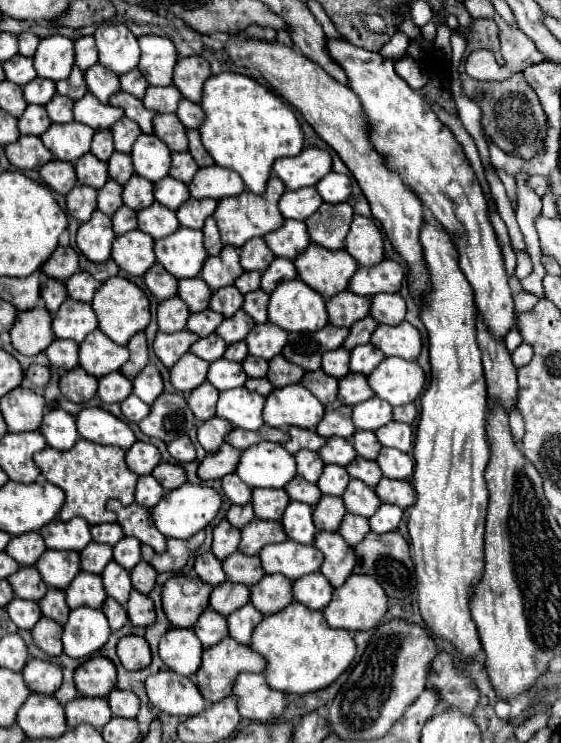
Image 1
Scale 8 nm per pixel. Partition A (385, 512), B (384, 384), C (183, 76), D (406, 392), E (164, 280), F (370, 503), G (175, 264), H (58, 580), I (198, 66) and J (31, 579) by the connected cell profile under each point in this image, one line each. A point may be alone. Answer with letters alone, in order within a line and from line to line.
A
B D
C I
E
F
G
H
J

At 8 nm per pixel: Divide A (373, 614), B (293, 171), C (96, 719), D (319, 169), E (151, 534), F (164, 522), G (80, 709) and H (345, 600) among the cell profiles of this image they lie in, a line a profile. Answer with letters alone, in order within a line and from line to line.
A H
B D
C G
E
F

